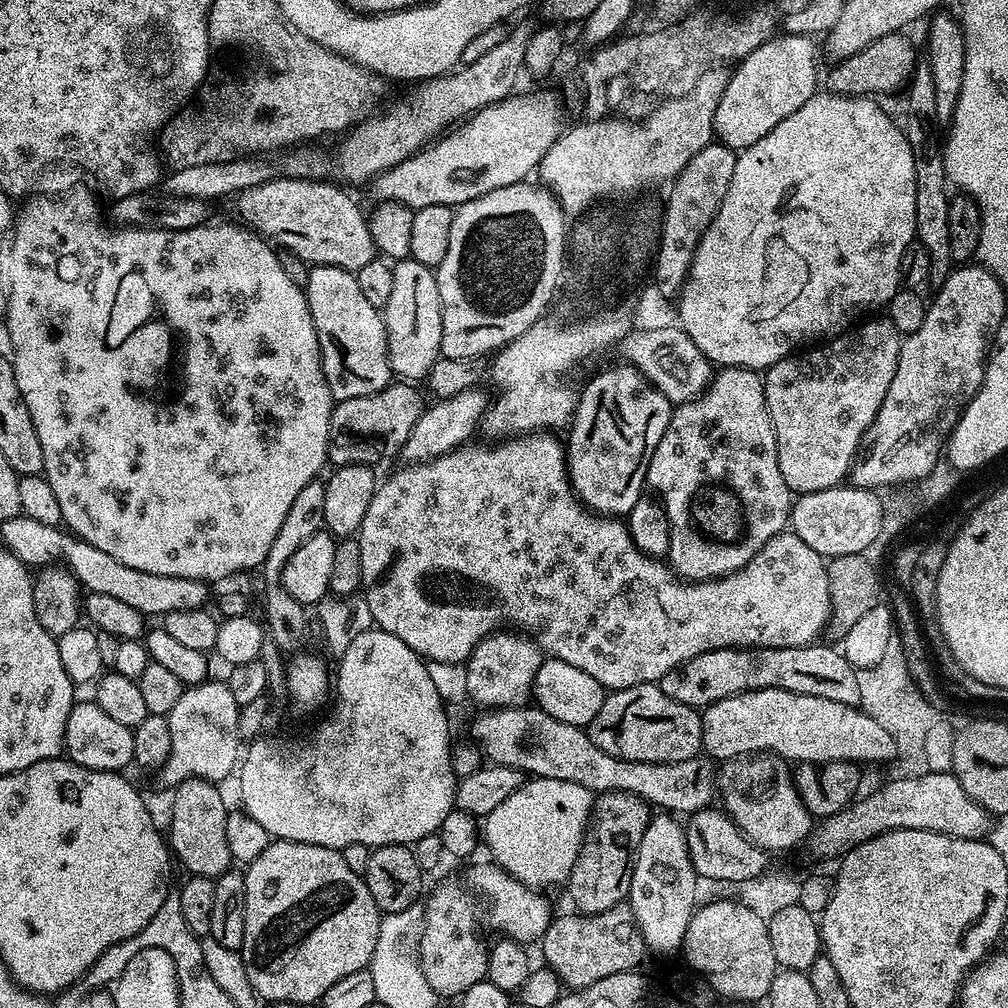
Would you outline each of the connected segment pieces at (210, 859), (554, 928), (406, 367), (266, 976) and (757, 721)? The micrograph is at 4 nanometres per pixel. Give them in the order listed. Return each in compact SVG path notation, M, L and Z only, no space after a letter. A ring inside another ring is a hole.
M194 778L183 780L171 789L172 821L166 828L166 840L170 851L185 868L185 873L194 876L221 876L233 867L234 861L230 854L230 845L226 842L226 818L229 805L224 805L224 796L217 785L210 780Z
M625 902L597 916L571 914L557 915L538 941L543 962L557 976L565 989L591 987L612 974L639 969L646 955L645 940L632 913L631 904Z
M411 258L395 261L392 273L394 290L390 290L390 302L386 302L382 310L388 339L388 360L393 373L401 381L420 382L441 359L442 302L436 274L433 269Z
M273 839L266 846L266 850L262 850L262 854L258 854L258 858L254 858L254 862L247 865L244 881L246 882L246 938L244 939L242 955L246 966L246 975L250 977L250 986L254 986L256 995L261 1001L294 1002L298 1006L312 1004L315 1000L317 1003L323 1001L326 990L330 990L330 986L334 986L334 982L346 978L346 974L363 972L371 965L372 955L380 933L382 913L376 907L363 875L350 870L350 866L346 866L343 855L337 849L303 844L293 840Z
M759 688L757 692L739 692L736 696L727 696L708 705L702 712L702 738L703 751L716 762L732 762L737 758L751 757L753 754L771 754L800 764L819 766L830 762L850 762L857 766L865 766L864 764L884 764L898 756L896 740L890 732L885 727L878 726L878 723L859 707L851 708L842 702L830 702L830 698L798 694L781 688Z

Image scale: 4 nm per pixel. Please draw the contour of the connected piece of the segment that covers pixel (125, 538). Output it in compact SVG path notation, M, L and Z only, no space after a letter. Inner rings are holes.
M80 192L80 193L78 193L78 194L77 194L77 196L68 196L68 197L66 197L66 198L65 198L65 200L36 200L36 201L35 201L35 200L36 200L36 199L33 199L33 200L32 200L32 201L31 201L31 202L28 202L28 203L32 203L32 202L33 202L33 204L28 204L28 205L26 205L26 206L25 206L25 208L24 208L24 209L22 209L22 210L21 210L21 212L20 212L20 209L19 209L19 212L18 212L18 215L17 215L17 216L16 216L16 217L15 217L15 220L14 220L14 227L13 227L13 228L12 228L12 229L11 229L11 232L10 232L10 241L11 241L11 240L12 240L12 245L10 245L10 246L9 246L9 248L8 248L8 285L6 285L6 291L7 291L7 293L8 293L8 309L7 309L7 310L6 310L6 311L5 311L5 312L4 312L4 313L3 313L3 314L2 314L2 320L5 320L5 322L6 322L6 323L8 323L8 340L9 340L9 342L10 342L10 343L12 343L12 352L11 352L11 351L10 351L10 359L11 359L11 361L12 361L12 365L13 365L13 366L14 366L14 378L18 378L18 390L19 390L19 391L20 391L20 393L21 393L21 394L22 394L22 402L26 402L26 410L30 410L30 418L32 418L32 419L33 419L33 420L34 420L34 430L38 430L38 442L42 442L42 458L43 458L43 459L44 459L44 471L43 471L43 473L42 473L42 474L43 474L43 476L45 476L45 477L46 477L46 478L47 478L47 480L48 480L48 481L49 481L49 482L50 482L50 486L51 486L51 488L53 488L53 489L54 489L54 494L55 494L55 496L56 496L56 497L58 497L58 506L59 506L59 508L60 508L60 509L61 509L61 510L62 510L62 521L63 521L63 523L64 523L64 524L65 524L65 525L66 525L66 528L67 528L67 531L69 531L69 532L71 532L71 533L72 533L72 535L73 535L73 536L78 536L78 537L80 537L80 539L81 539L81 540L85 540L85 541L86 541L86 542L90 542L90 546L98 546L98 550L103 550L103 552L105 552L105 554L110 554L110 558L118 558L118 562L122 562L122 563L124 563L124 564L125 564L125 566L134 566L134 570L146 570L146 574L166 574L166 575L167 575L167 576L169 576L169 577L170 577L170 578L194 578L194 579L195 579L195 580L202 580L202 581L205 581L205 582L213 582L213 581L212 581L212 580L224 580L224 579L226 579L226 578L227 578L227 576L232 576L232 575L234 575L234 574L235 574L235 572L244 572L244 571L246 571L246 570L247 570L247 568L256 568L256 569L259 569L259 568L260 568L260 567L261 567L261 565L263 565L263 562L264 562L264 559L265 559L265 558L266 558L266 554L267 554L267 553L268 553L268 551L269 551L269 550L270 550L270 546L274 546L274 538L278 538L278 530L282 530L282 521L283 521L283 520L285 520L285 518L286 518L286 514L290 514L290 506L294 506L294 502L295 502L295 501L296 501L296 499L297 499L297 498L298 498L298 494L302 494L302 490L303 490L303 489L304 489L304 488L305 488L305 487L306 487L306 486L307 486L307 485L308 485L308 483L310 483L310 482L311 482L311 480L314 480L314 479L317 479L317 477L319 477L319 476L320 476L320 475L321 475L321 473L320 473L320 471L322 471L322 470L323 470L323 468L324 468L324 464L325 464L325 465L326 465L326 461L327 461L327 460L328 460L328 446L329 446L329 443L330 443L330 441L329 441L329 438L328 438L328 427L329 427L329 426L330 426L330 418L331 418L331 417L332 417L332 410L333 410L333 407L334 407L334 401L333 401L333 399L332 399L332 392L331 392L331 390L330 390L330 389L328 389L328 383L327 383L327 382L326 382L326 378L325 378L325 377L324 377L324 371L323 371L323 370L322 370L322 362L321 362L321 361L320 361L320 347L319 347L319 346L318 346L318 334L317 334L317 333L316 333L316 331L315 331L315 330L314 330L314 322L313 322L313 321L312 321L312 315L311 315L311 314L310 314L310 306L309 306L309 305L308 305L308 297L307 297L307 295L306 295L306 292L305 292L305 289L304 289L304 288L303 288L303 287L301 287L301 285L298 285L298 284L295 284L295 283L294 283L294 282L290 282L290 274L286 274L286 270L282 270L282 262L281 262L281 261L280 261L280 258L279 258L279 255L278 255L278 252L277 252L277 249L276 249L276 248L275 248L275 247L273 247L273 245L271 245L271 244L269 244L269 243L268 243L268 241L267 241L267 240L265 240L265 239L264 239L264 237L263 237L263 236L260 236L260 235L259 235L259 234L257 234L257 232L253 232L253 231L252 231L252 229L251 229L251 228L249 228L249 227L247 227L247 226L241 226L241 225L240 225L240 224L239 224L239 223L236 223L236 224L237 224L237 225L236 225L236 224L215 224L215 222L209 222L209 223L207 223L207 224L201 224L201 225L200 225L200 227L198 227L198 228L191 228L191 229L190 229L190 230L182 230L182 231L181 231L181 232L168 232L168 231L167 231L167 230L165 230L165 228L138 228L138 227L135 227L135 226L123 226L123 227L124 227L124 228L116 228L116 229L112 229L112 228L103 228L103 226L102 226L102 225L100 225L100 216L99 216L99 212L100 212L100 208L99 208L99 206L98 206L98 205L96 205L96 200L95 200L95 198L94 198L94 197L92 197L92 196L91 196L91 194L90 194L90 193L88 193L88 192Z

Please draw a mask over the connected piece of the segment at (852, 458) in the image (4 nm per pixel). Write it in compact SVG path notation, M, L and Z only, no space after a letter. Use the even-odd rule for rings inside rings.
M876 318L865 319L863 322L857 323L855 326L841 332L839 336L831 337L831 339L821 343L819 346L812 346L807 350L800 350L791 356L786 356L777 364L772 364L763 373L766 406L770 414L770 422L774 426L774 438L778 446L778 470L782 470L782 478L786 478L786 486L792 489L793 493L821 492L827 488L834 488L845 483L846 477L851 473L858 459L858 453L864 444L864 435L867 434L868 427L874 422L882 402L886 398L886 392L890 390L890 382L894 382L894 372L898 370L902 333L887 318L881 318L881 320L872 319Z

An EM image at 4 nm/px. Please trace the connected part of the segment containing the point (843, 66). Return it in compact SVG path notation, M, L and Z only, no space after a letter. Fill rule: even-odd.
M891 32L858 50L850 58L839 61L836 69L828 76L829 93L837 96L863 96L865 98L881 98L905 87L912 79L918 63L916 48L900 32Z

